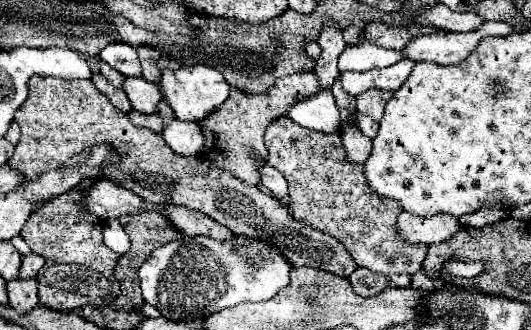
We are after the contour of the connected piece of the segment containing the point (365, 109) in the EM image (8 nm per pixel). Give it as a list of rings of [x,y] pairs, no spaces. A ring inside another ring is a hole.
[[[370,89],[358,95],[358,103],[356,103],[356,111],[362,115],[368,115],[372,119],[382,119],[384,115],[384,105],[388,103],[388,99],[392,97],[392,93],[386,93],[382,89]]]

